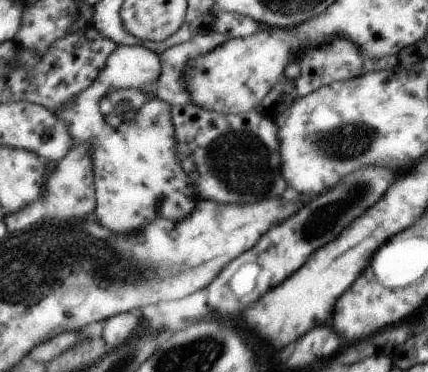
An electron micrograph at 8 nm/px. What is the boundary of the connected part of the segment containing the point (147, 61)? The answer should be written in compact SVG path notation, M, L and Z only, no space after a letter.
M120 46L107 61L106 67L98 79L85 89L73 101L65 104L62 110L54 111L70 128L73 145L88 144L93 149L93 166L95 169L95 186L97 189L97 208L94 217L102 225L121 234L133 234L144 229L156 219L183 220L191 215L198 207L201 199L195 181L185 170L178 157L179 139L173 122L172 106L162 99L150 99L142 105L130 121L116 122L120 129L110 127L110 119L106 123L104 115L100 113L100 101L116 89L135 87L142 90L156 84L162 75L163 63L161 57L154 50L144 46Z

